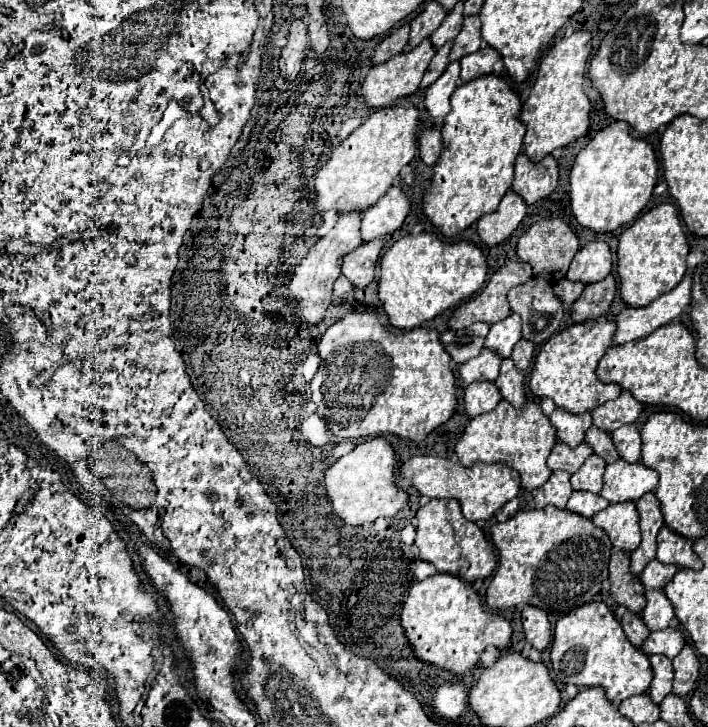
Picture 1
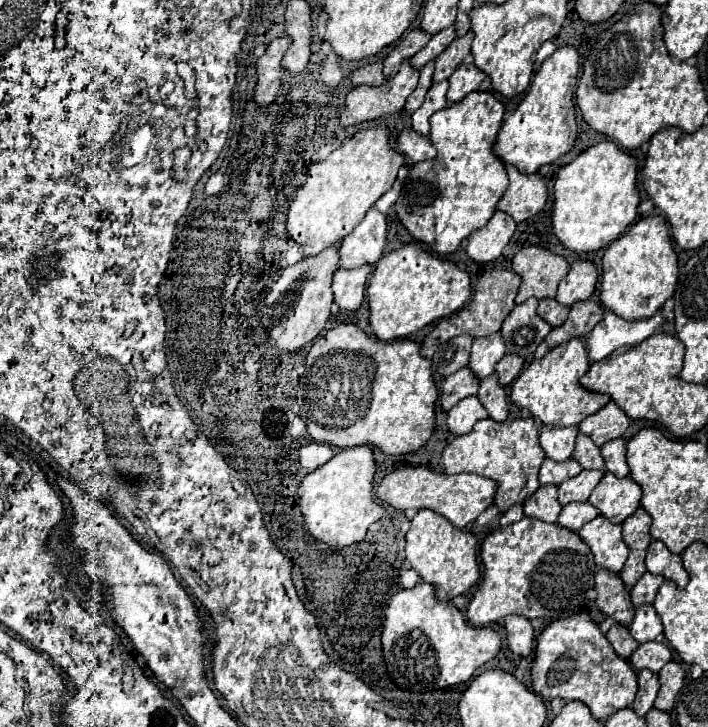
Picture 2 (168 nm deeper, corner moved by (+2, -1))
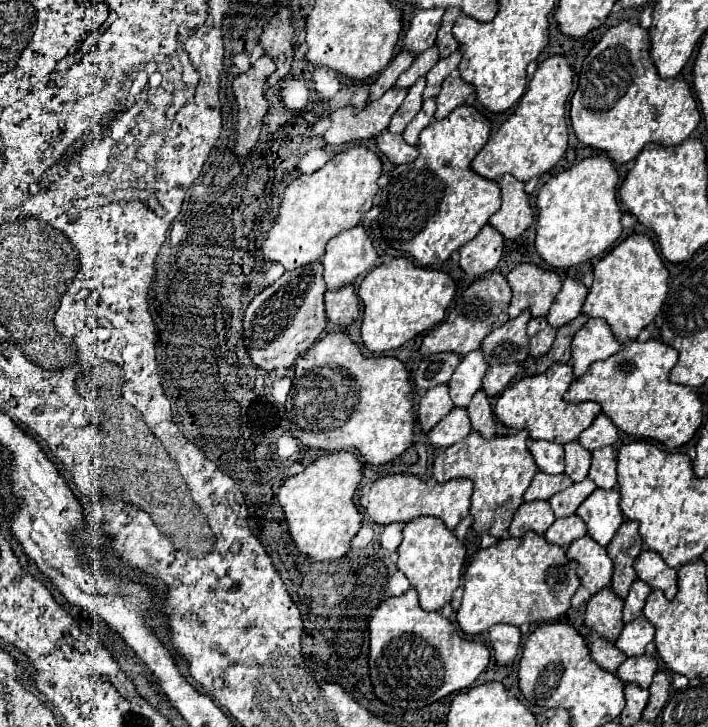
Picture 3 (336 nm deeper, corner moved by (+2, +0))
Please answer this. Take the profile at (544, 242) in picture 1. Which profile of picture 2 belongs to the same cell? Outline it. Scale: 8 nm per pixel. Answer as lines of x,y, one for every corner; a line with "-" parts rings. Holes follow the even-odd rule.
526,246
512,258
512,270
522,276
522,284
516,296
516,304
524,302
530,296
538,300
556,296
560,280
568,274
570,266
564,256
544,248
544,246

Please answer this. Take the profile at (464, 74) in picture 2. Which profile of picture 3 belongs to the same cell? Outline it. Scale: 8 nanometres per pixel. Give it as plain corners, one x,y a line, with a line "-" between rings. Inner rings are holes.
450,75
444,79
442,83
442,91
436,97
436,113
434,119
444,119
452,109
456,109
458,105
462,105
470,95
474,93
472,85
460,81
458,75

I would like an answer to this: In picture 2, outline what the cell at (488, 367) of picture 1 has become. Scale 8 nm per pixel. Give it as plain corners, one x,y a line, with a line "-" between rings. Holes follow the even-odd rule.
462,368
456,374
448,376
442,382
442,392
440,392
440,404
444,410
450,410
454,404
458,404
462,398
476,394
476,390
480,388
480,380
474,378
472,370

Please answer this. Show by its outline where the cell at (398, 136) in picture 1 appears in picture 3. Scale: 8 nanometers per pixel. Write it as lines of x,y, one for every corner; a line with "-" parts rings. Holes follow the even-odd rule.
356,145
340,155
334,155
316,173
294,179
284,191
274,227
266,233
260,245
264,261
276,261
286,271
318,261
324,255
326,243
338,233
356,227
362,215
372,207
374,197
380,191
376,185
380,175
382,163
378,155
362,145

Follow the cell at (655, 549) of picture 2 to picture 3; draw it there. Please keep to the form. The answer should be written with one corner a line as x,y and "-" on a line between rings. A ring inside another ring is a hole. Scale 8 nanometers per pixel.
642,551
638,559
634,561
634,571
636,577
648,583
652,589
660,589
666,593
666,599
674,599
678,593
678,583
676,583
676,571
664,563
660,555
654,551

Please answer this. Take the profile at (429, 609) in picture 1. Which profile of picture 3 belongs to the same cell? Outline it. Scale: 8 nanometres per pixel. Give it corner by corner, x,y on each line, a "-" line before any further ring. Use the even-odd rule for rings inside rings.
414,589
382,601
368,623
368,631
368,667
374,695
396,709
420,709
454,691
468,689
488,665
488,647
478,641
466,641
456,625
438,611
420,609

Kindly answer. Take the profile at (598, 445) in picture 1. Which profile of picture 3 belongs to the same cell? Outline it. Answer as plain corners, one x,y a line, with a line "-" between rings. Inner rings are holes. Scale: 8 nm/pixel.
570,441
564,445
564,459
566,459
566,469
564,473
574,481
582,481
588,475
590,469
590,451
578,445
578,441

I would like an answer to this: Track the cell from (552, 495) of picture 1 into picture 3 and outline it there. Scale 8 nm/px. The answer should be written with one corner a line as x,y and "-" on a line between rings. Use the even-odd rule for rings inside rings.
532,501
520,505
514,513
514,521
508,529
512,537
524,537
526,531
536,531
536,535
544,535
544,531
554,523
554,513
548,501

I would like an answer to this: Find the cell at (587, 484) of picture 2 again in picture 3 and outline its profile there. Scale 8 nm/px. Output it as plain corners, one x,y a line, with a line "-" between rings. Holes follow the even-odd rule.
584,479
580,483
574,483
572,487
556,493
554,497
550,497
550,507
554,511
556,517
568,517
574,515
576,509
580,507
580,503
596,489
596,485
590,479

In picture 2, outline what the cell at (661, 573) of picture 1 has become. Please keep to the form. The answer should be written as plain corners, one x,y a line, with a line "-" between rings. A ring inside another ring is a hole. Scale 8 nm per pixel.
644,574
636,584
634,584
634,588
632,588
632,602
634,602
634,606
642,606
642,604
652,604
654,602
654,596
656,596
656,592
658,592
658,588
660,588
660,584
662,584
664,580
660,578
660,574

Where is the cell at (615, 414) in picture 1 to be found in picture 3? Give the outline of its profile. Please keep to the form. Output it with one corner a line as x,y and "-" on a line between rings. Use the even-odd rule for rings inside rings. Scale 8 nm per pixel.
600,413
600,415
594,419
594,423
592,423
586,431
580,433
580,441
578,441
578,443
580,443
584,449
594,451
594,449
598,449
598,447
606,447
606,445
616,443
616,439
618,439
618,429
616,429
616,425
614,425
604,413

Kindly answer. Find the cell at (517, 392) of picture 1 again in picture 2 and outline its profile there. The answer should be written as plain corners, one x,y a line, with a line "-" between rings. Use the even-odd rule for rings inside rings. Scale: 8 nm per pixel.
490,374
480,382
478,396
480,402
486,406
490,418
496,418
496,422
504,422
508,418
508,394
506,388
500,386
496,374

